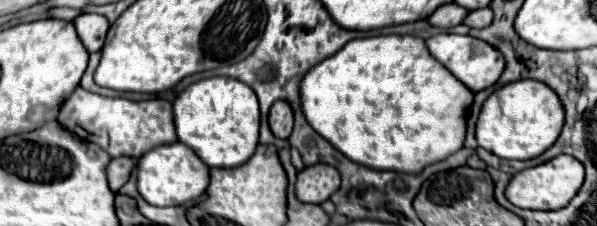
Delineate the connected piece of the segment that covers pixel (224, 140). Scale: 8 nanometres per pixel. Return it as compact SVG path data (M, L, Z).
M207 78L183 90L175 104L175 128L179 142L195 150L195 154L211 168L235 168L245 164L259 144L259 102L251 88L235 78Z

